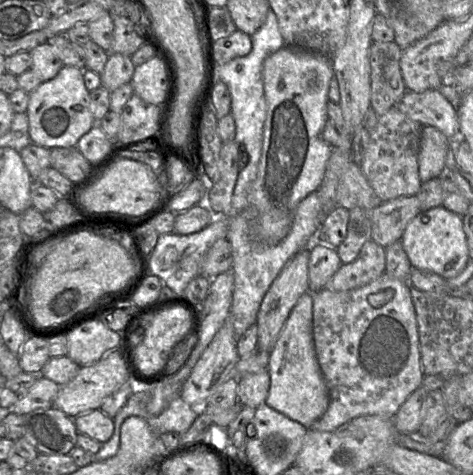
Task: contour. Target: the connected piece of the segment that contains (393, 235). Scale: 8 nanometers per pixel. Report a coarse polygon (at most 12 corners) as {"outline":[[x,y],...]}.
{"outline":[[417,195],[369,210],[372,239],[386,248],[422,212]]}

